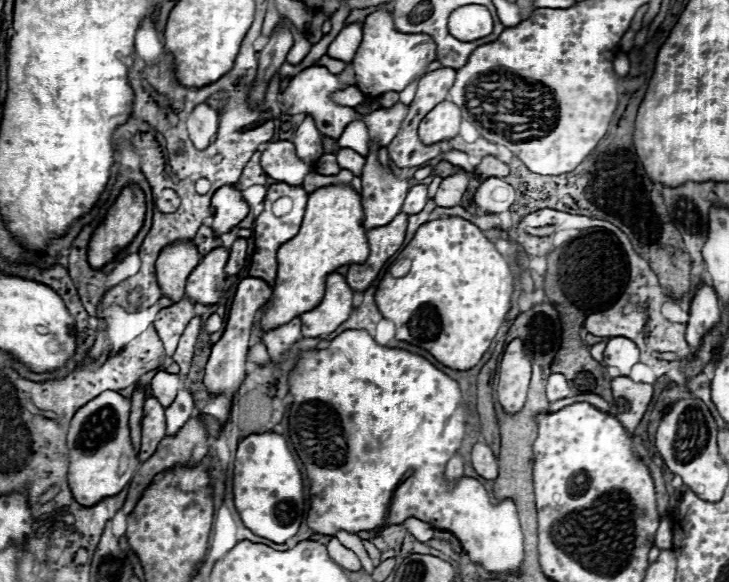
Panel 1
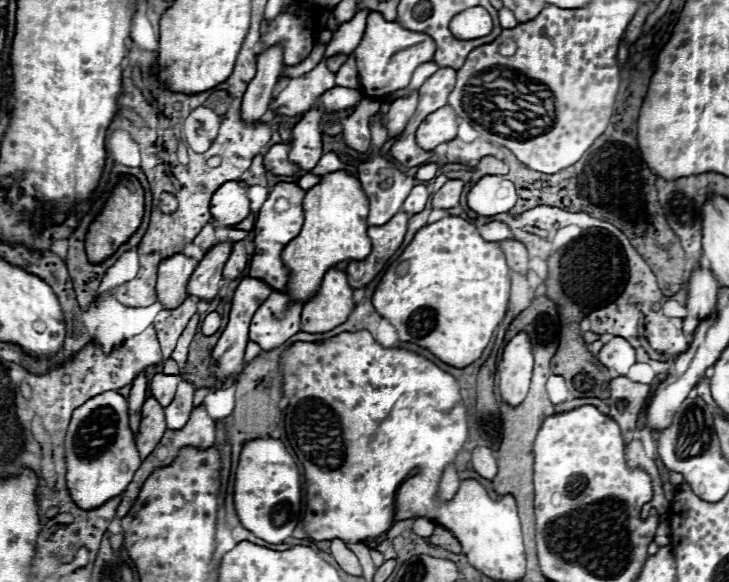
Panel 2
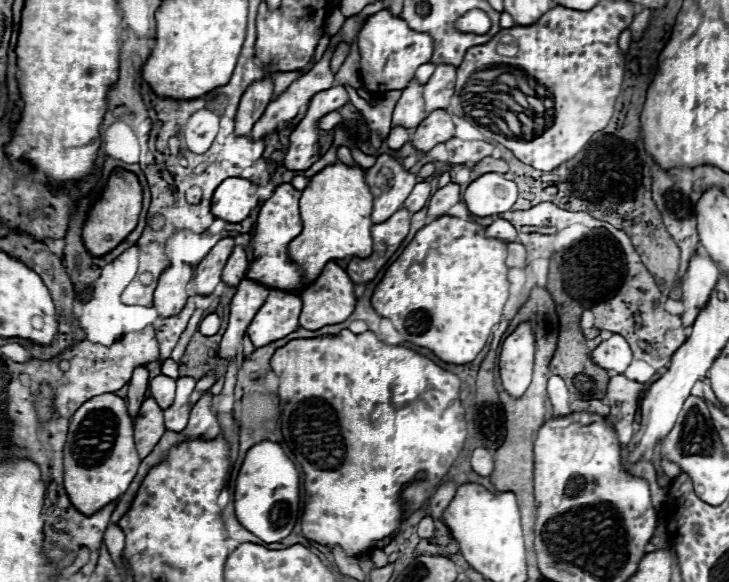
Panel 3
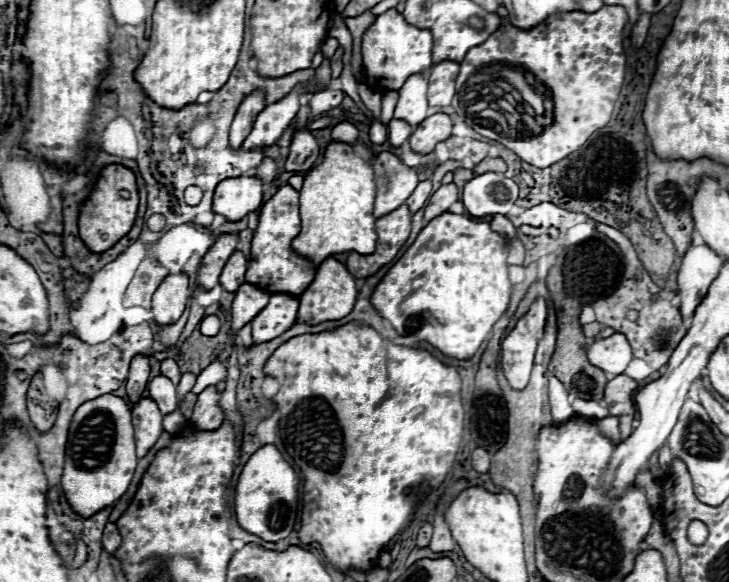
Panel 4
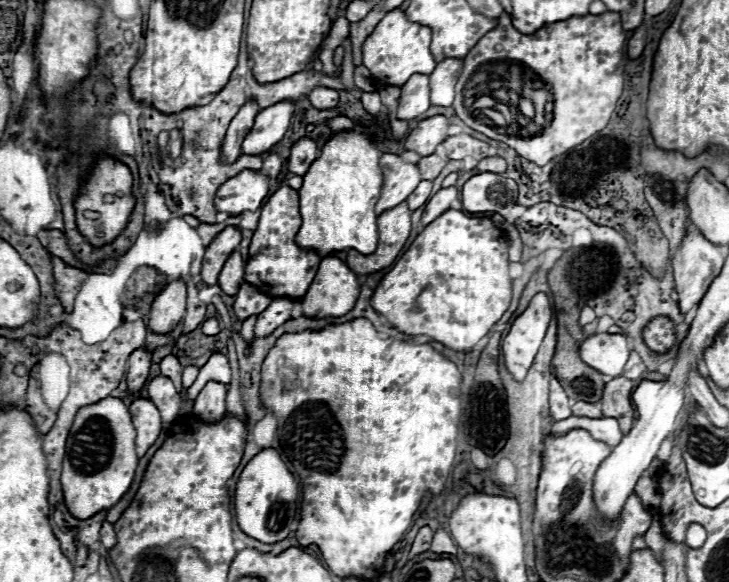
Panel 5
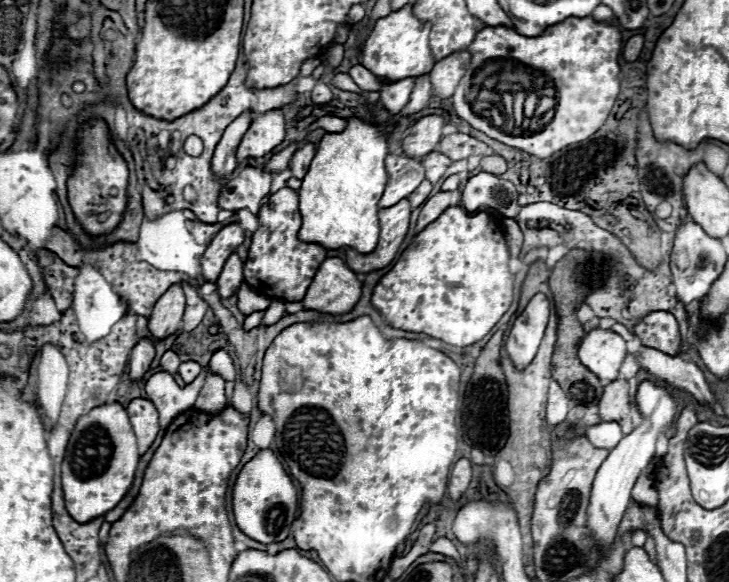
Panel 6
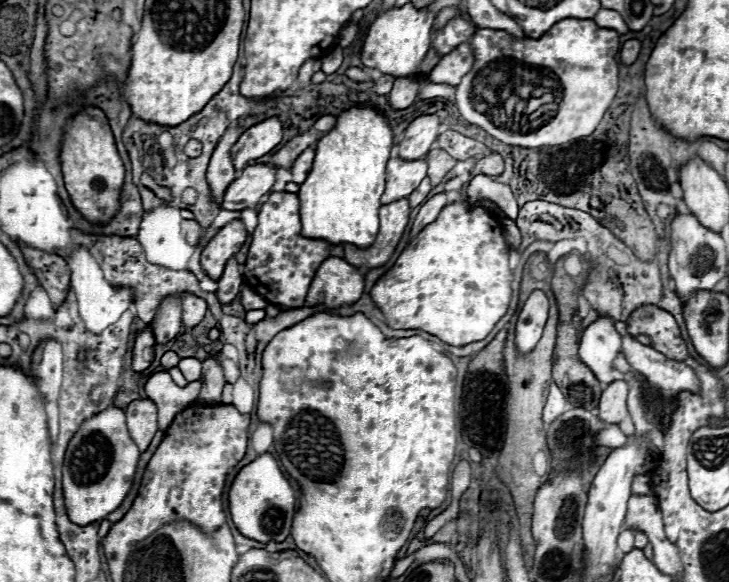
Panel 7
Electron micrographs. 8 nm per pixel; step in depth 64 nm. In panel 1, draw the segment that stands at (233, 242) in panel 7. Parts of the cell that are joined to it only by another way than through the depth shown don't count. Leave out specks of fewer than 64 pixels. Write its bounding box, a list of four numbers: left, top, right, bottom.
[186,248,228,304]

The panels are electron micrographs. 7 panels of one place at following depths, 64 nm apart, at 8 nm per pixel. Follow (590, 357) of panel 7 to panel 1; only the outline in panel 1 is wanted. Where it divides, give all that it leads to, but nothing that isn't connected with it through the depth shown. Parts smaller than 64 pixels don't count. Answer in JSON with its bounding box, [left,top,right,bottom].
[604,336,640,376]

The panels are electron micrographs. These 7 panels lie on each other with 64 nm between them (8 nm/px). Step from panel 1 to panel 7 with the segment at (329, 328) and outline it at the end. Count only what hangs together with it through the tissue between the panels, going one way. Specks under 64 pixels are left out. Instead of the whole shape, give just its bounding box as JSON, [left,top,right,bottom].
[306,258,364,310]

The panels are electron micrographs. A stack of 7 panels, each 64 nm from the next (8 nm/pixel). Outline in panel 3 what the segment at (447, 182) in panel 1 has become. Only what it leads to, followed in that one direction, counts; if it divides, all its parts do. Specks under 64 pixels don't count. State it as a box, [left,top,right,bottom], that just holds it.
[428,182,460,216]

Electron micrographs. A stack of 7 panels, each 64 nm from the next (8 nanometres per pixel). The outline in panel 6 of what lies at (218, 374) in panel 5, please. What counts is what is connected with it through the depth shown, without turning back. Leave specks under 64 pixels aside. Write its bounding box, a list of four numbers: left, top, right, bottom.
[146,350,236,428]

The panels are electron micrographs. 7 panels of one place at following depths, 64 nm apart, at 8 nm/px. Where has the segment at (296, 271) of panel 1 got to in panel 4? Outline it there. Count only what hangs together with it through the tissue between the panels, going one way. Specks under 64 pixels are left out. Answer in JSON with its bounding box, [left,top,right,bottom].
[292,142,376,268]

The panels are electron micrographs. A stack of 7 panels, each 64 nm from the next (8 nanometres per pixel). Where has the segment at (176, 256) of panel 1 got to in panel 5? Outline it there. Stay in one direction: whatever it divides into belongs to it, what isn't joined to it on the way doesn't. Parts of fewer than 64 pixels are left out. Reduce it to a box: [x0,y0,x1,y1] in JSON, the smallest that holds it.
[148,280,186,334]

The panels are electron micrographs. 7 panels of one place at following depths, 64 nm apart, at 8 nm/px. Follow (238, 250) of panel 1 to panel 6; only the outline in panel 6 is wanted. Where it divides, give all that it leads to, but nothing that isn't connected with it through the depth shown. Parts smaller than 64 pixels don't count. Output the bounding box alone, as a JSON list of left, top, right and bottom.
[218,254,244,298]

